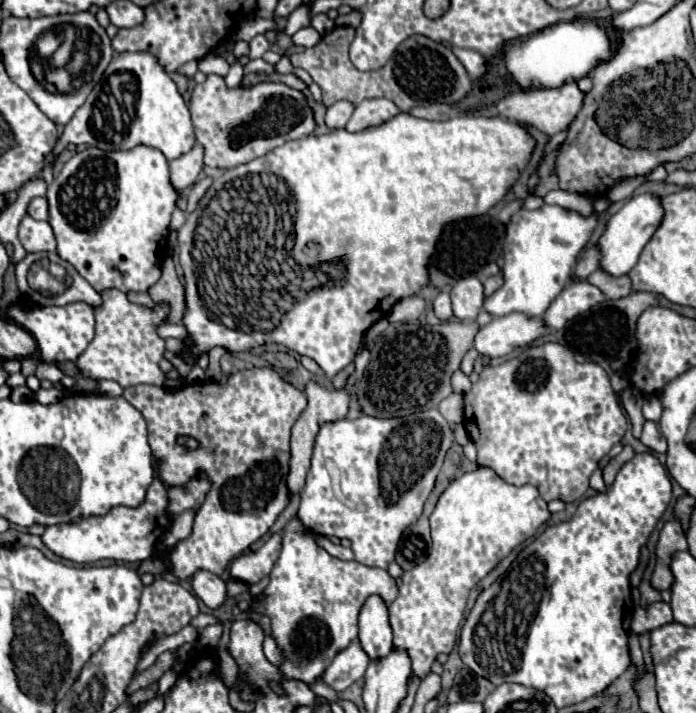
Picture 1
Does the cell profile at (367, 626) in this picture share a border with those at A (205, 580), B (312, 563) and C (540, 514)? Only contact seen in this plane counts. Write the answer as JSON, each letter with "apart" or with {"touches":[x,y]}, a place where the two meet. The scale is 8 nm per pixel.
{"A":"apart","B":{"touches":[363,605]},"C":{"touches":[390,627]}}

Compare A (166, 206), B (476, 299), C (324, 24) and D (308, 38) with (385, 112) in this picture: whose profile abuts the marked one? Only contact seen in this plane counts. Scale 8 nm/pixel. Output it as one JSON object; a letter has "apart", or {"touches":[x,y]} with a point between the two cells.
{"A":"apart","B":"apart","C":"apart","D":"apart"}

